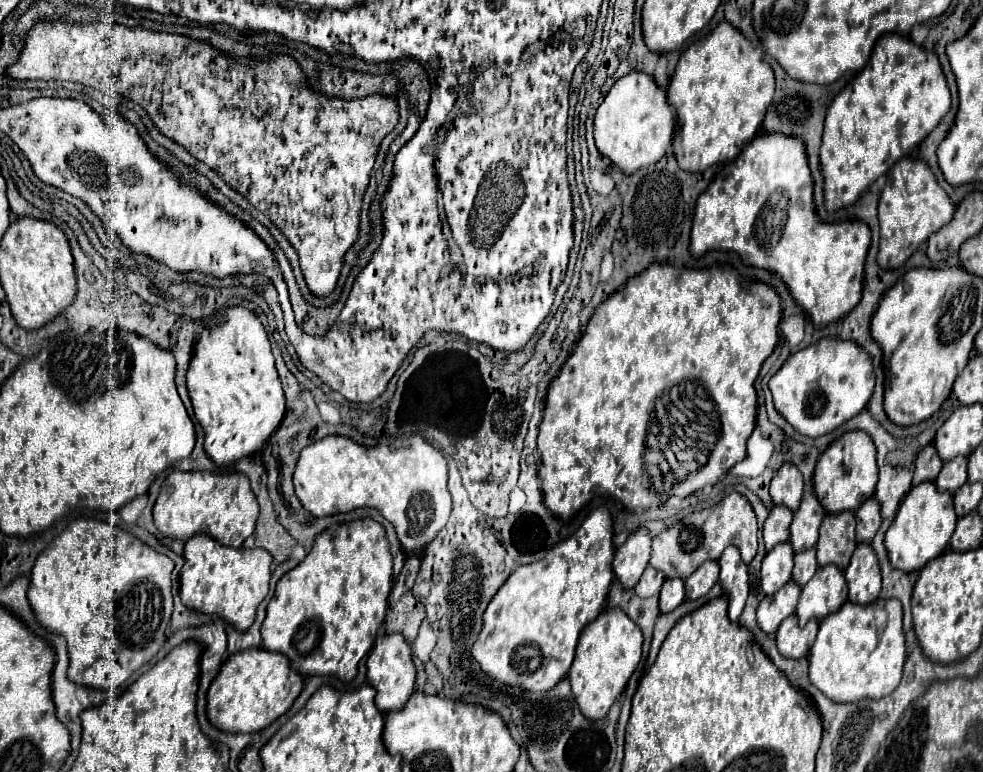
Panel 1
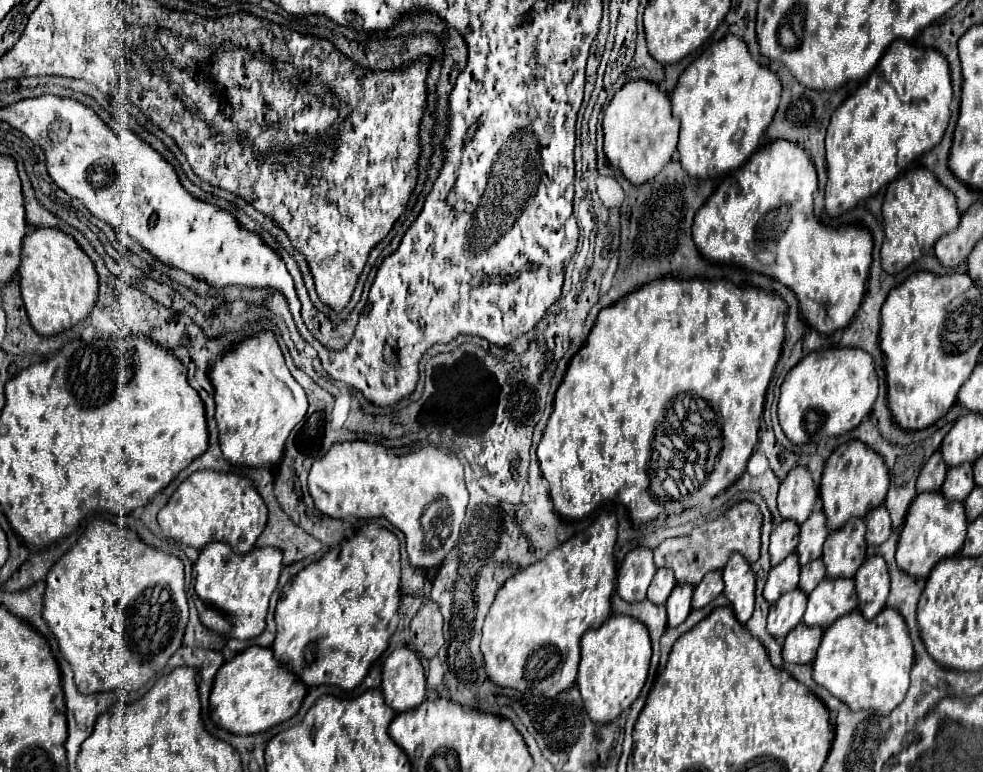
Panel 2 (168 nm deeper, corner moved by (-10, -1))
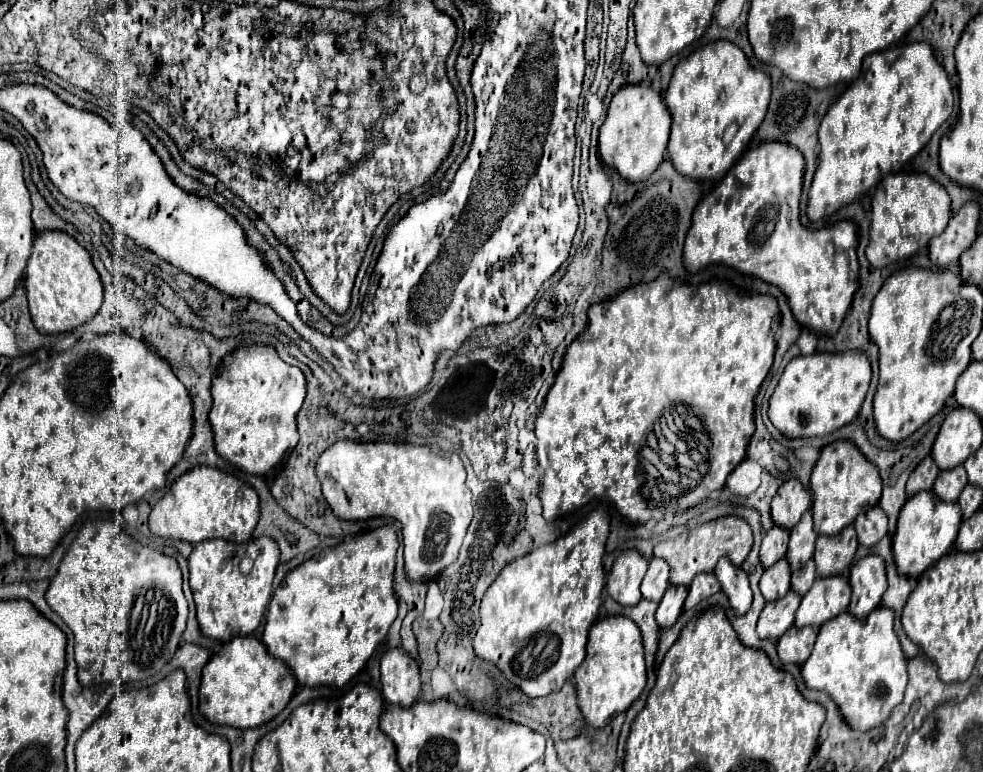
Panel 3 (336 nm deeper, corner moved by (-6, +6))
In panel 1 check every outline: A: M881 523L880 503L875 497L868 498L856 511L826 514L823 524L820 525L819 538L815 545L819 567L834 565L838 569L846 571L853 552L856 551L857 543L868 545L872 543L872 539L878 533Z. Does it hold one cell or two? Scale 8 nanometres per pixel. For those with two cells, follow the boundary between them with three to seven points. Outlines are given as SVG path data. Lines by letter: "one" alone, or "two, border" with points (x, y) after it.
A: two, border (854, 511), (853, 514), (856, 522), (854, 536), (857, 542)

